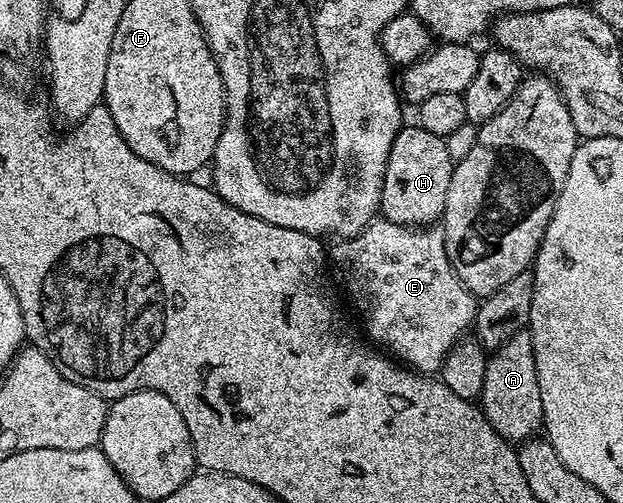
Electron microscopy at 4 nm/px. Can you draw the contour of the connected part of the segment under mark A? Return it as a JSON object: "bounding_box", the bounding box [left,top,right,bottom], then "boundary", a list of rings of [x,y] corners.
{"bounding_box":[479,332,543,443],"boundary":[[[530,332],[515,333],[487,358],[485,387],[479,396],[485,419],[505,440],[522,443],[543,429],[543,404]]]}

